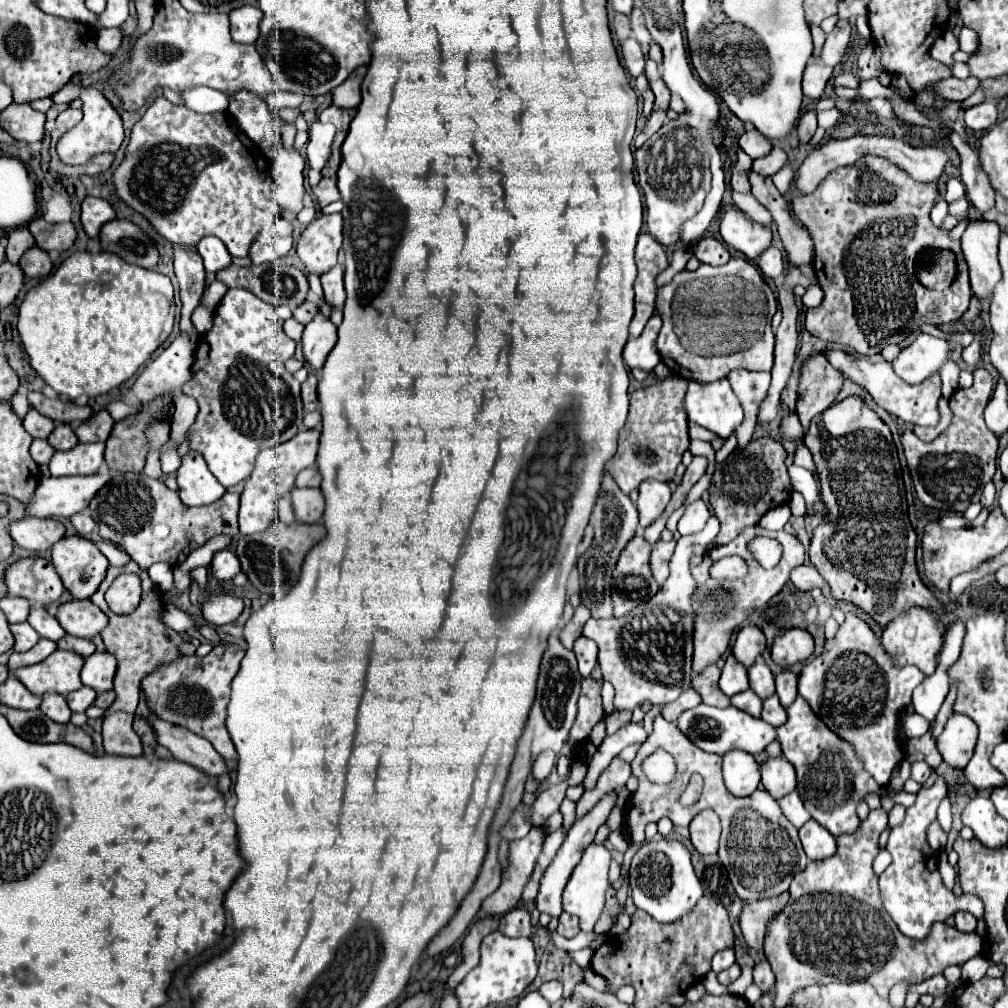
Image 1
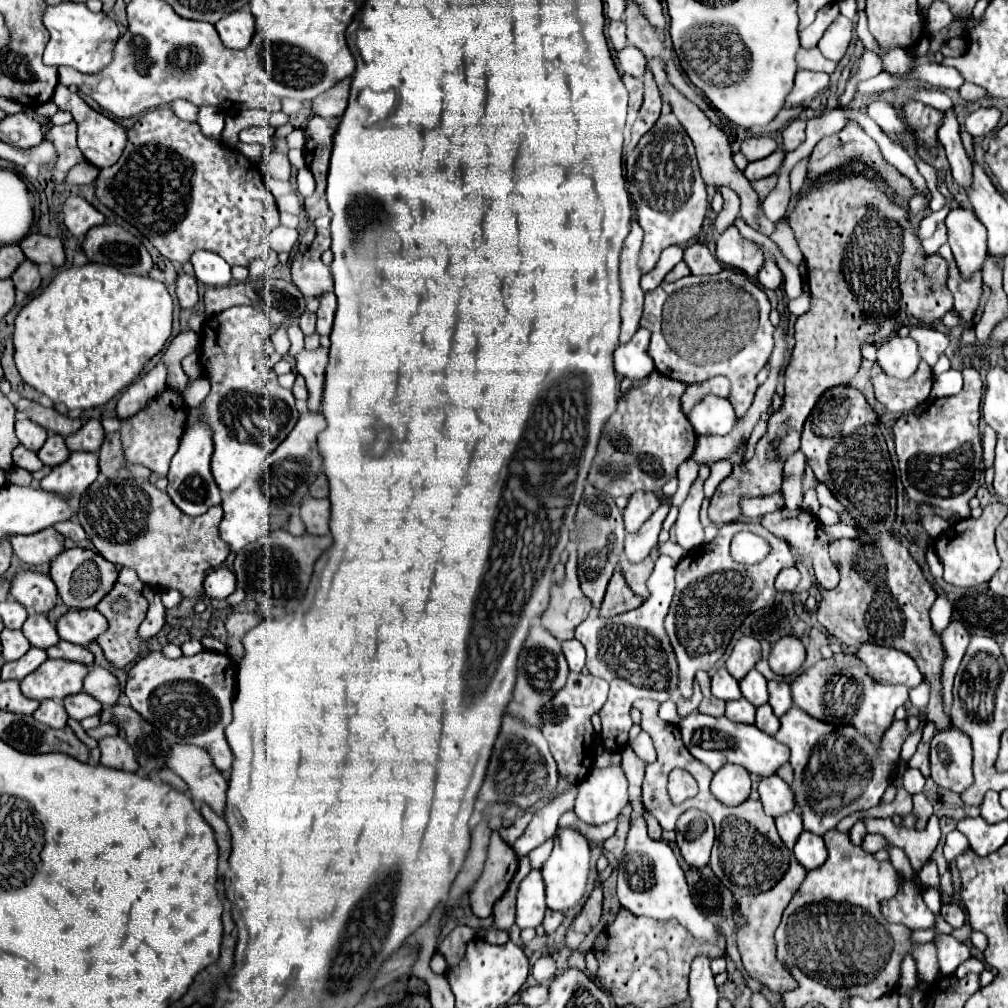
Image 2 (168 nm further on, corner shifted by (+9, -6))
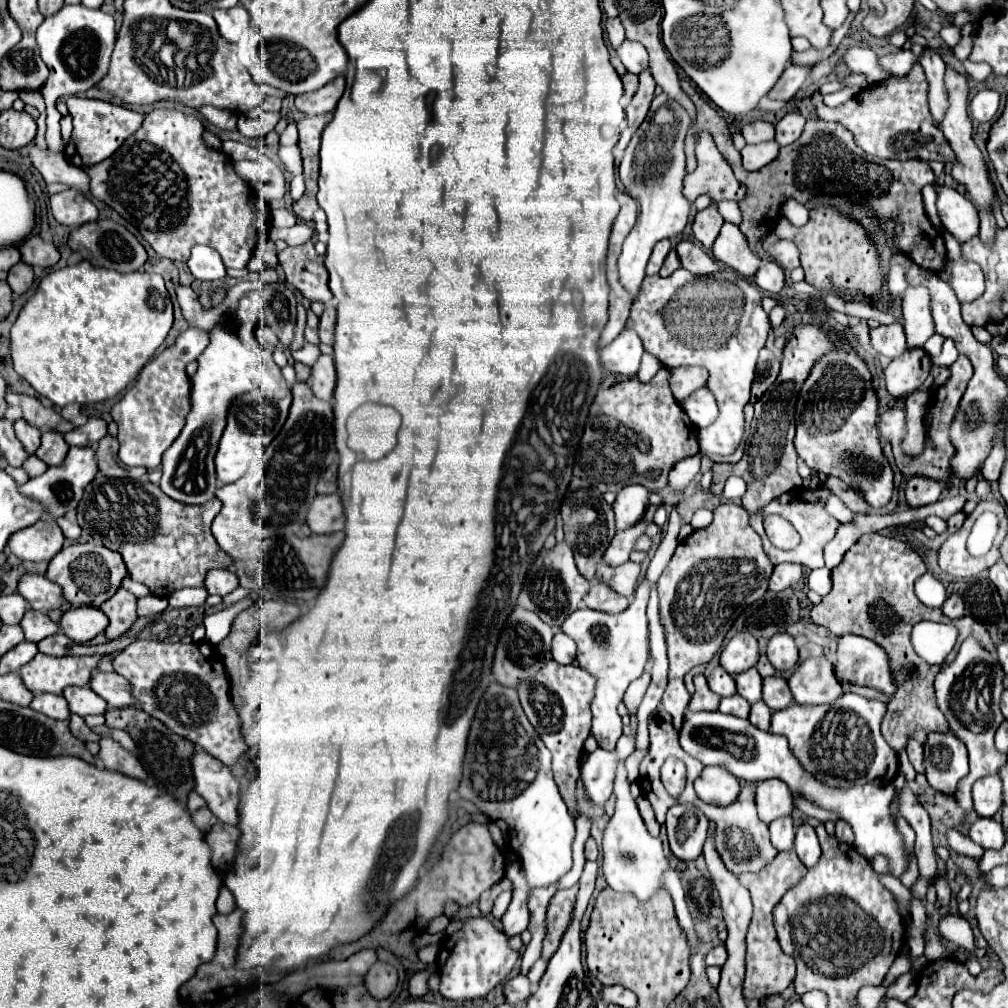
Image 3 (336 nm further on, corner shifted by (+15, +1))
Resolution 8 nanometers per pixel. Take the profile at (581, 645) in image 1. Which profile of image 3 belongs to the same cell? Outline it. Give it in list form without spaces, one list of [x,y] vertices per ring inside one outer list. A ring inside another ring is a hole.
[[[556,631],[554,639],[552,639],[552,659],[556,663],[568,665],[574,661],[574,657],[576,657],[576,643],[572,639],[568,639],[566,633]]]

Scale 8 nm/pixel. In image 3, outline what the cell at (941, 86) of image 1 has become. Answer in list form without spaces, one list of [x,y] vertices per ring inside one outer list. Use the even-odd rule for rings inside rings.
[[[964,61],[964,69],[966,69],[968,77],[972,77],[972,79],[976,79],[976,81],[984,81],[984,79],[992,73],[992,67],[990,67],[990,65],[972,63],[972,61]]]

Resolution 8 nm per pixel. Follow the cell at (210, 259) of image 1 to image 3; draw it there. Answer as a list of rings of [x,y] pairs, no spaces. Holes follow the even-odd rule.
[[[196,245],[188,259],[188,267],[192,275],[200,281],[218,281],[226,277],[226,267],[220,255],[208,245]]]

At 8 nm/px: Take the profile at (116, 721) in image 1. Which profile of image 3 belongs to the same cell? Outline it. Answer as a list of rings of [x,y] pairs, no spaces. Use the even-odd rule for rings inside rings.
[[[100,739],[98,757],[108,771],[116,771],[116,773],[128,775],[132,779],[140,779],[140,781],[146,779],[146,773],[144,773],[144,767],[140,765],[140,761],[130,751],[120,747],[120,743],[116,743],[114,739]]]

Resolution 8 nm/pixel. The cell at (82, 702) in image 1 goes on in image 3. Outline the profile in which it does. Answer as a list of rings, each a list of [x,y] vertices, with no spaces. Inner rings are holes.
[[[68,687],[64,689],[64,697],[70,705],[70,711],[86,717],[86,715],[100,715],[108,709],[106,701],[94,693],[90,687]]]

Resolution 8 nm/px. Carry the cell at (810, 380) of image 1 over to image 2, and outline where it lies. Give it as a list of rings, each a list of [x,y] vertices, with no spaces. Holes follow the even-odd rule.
[[[848,174],[846,178],[840,178],[836,182],[810,186],[802,194],[802,198],[798,198],[794,210],[788,214],[788,224],[794,230],[798,246],[804,254],[804,262],[808,270],[806,276],[810,286],[810,310],[796,320],[796,332],[794,332],[796,346],[784,372],[786,394],[782,408],[778,412],[772,412],[768,420],[768,432],[756,444],[754,456],[748,462],[736,464],[732,474],[720,482],[714,496],[710,498],[708,516],[716,526],[736,522],[742,516],[742,506],[740,506],[742,498],[770,496],[780,490],[784,460],[788,454],[800,448],[800,432],[804,420],[810,416],[822,392],[838,384],[850,384],[850,380],[860,368],[860,360],[862,360],[860,350],[864,344],[880,346],[882,342],[890,340],[902,326],[934,324],[954,306],[954,296],[950,296],[950,290],[946,288],[946,276],[948,276],[946,260],[934,254],[934,262],[928,262],[932,260],[932,256],[924,252],[922,244],[918,250],[916,244],[906,244],[904,236],[916,234],[916,228],[910,222],[910,214],[906,206],[894,202],[882,186],[878,186],[874,180],[866,176]]]

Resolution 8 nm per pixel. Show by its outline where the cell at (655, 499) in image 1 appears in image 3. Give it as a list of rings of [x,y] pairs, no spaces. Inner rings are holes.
[[[628,485],[616,495],[616,501],[612,503],[612,511],[616,515],[616,529],[628,529],[644,517],[648,509],[648,495],[650,493],[642,485]]]

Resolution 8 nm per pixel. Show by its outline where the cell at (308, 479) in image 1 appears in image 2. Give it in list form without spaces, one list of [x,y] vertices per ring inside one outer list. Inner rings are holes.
[[[320,474],[312,484],[310,484],[310,488],[308,488],[308,492],[310,492],[310,496],[314,496],[314,498],[326,498],[328,496],[328,486],[326,486],[326,478]]]

